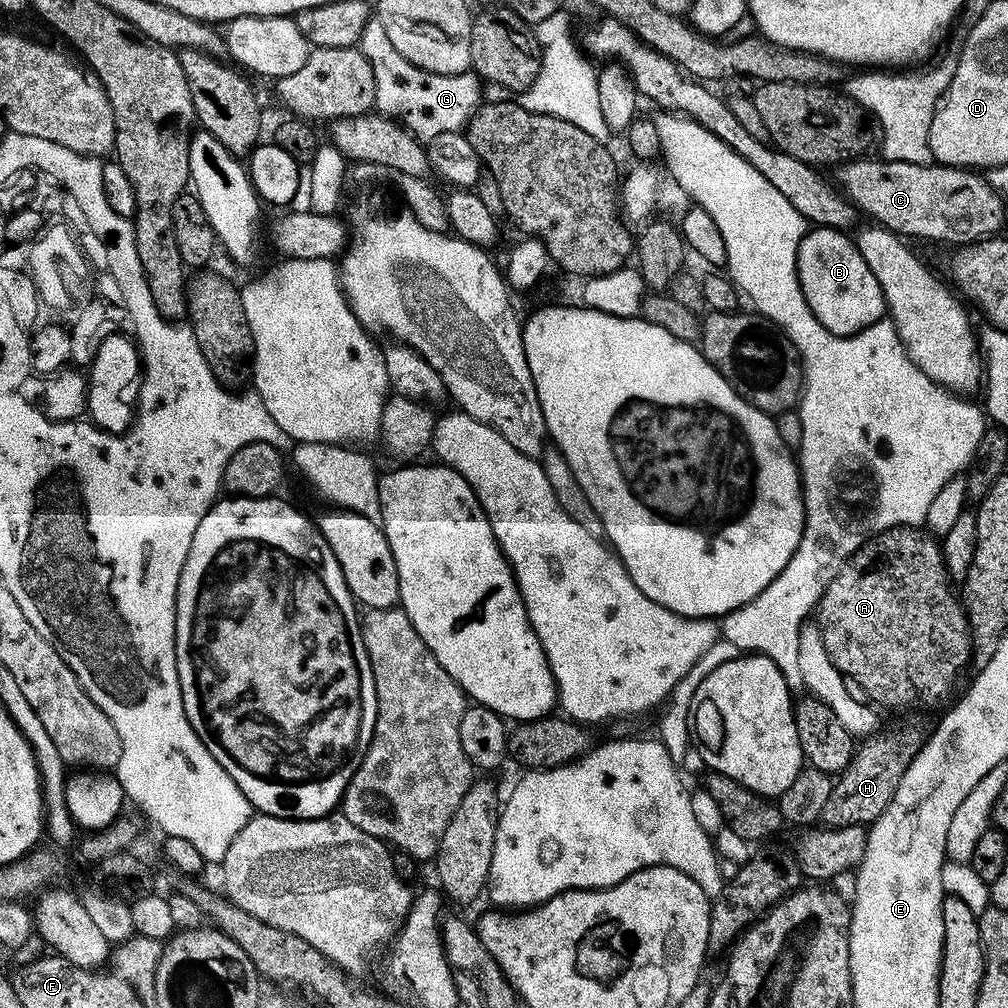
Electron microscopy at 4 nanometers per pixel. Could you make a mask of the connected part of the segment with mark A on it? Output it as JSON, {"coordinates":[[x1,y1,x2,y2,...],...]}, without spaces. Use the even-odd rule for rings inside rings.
{"coordinates":[[916,526,888,528,885,532,880,532,875,538,869,540,867,544,863,544,856,553,845,560,842,580,843,576,844,588,833,586,826,589,824,599,818,608,819,616,821,615,818,634,826,646,826,654,830,654,830,662,834,662,834,666,843,676,854,678,866,690,871,703,881,709,883,709,882,707,912,708,915,704,936,704,939,700,946,699,951,694,952,687,955,686,956,679,960,676,960,671,967,666,968,659,972,656,972,636,974,637,974,632,970,627,970,617,957,589,956,592,952,589,954,581,948,575,948,568,944,564,941,541,931,532,921,530]]}

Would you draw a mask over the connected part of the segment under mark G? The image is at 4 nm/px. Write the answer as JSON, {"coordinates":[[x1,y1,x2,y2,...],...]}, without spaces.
{"coordinates":[[376,16,371,17,363,28,358,47,374,73,375,111,389,119,401,120,405,128,422,142,430,141,444,131,461,131,481,105,484,86,475,72,440,75,422,70,394,48]]}

